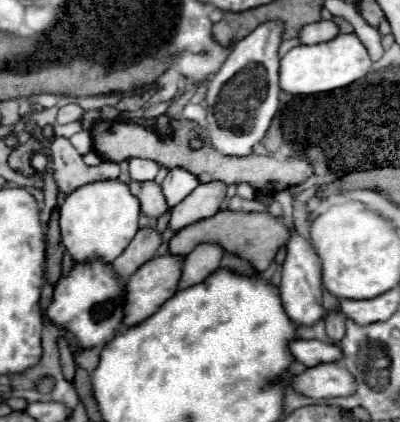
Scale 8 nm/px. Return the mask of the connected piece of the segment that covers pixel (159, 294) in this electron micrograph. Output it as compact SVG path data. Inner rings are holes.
M178 254L156 256L152 260L148 260L144 266L140 266L136 270L136 274L132 274L128 278L128 282L126 282L128 296L126 296L126 306L124 306L124 326L130 328L130 326L140 324L148 316L152 316L168 298L174 296L174 292L178 290L180 274L182 274L182 264L184 264L184 256L178 256Z

